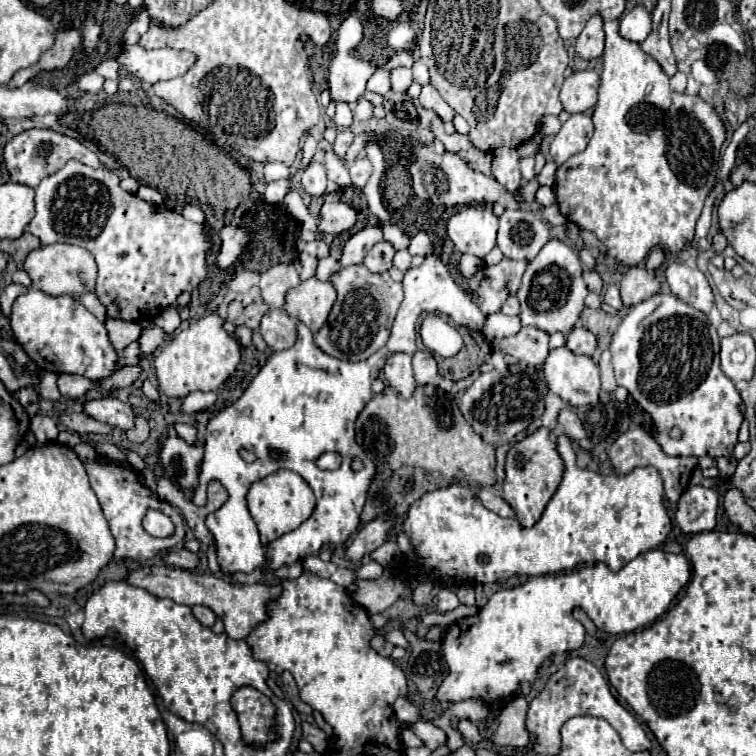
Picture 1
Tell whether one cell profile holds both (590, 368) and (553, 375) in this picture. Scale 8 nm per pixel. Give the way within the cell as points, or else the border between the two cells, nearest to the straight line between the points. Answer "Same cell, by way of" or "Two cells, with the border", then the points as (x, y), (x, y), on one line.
Same cell, by way of (571, 368)

